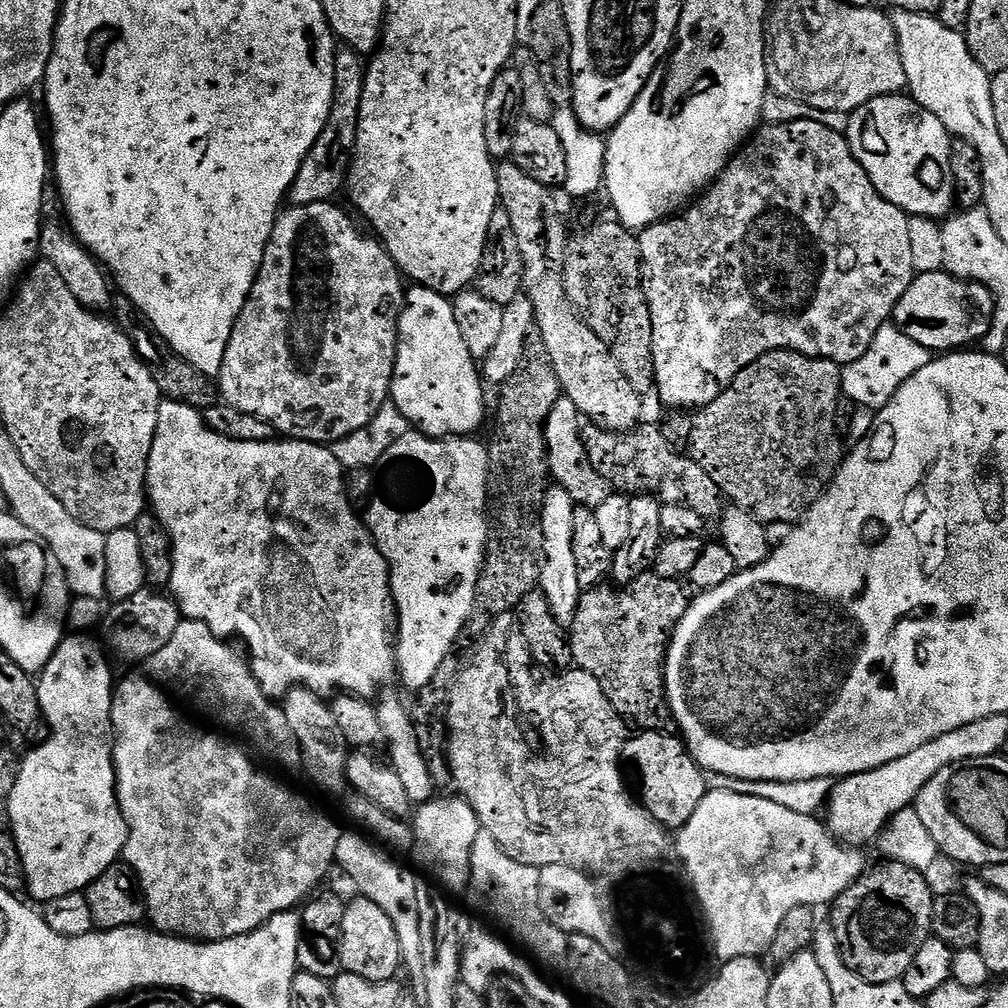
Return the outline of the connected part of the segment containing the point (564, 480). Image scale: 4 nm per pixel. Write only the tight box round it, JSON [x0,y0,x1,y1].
[544,398,610,509]

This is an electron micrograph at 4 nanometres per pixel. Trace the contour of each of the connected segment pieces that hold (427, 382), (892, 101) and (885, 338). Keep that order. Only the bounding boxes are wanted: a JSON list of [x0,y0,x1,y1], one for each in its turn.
[[391,286,484,438],[846,95,956,221],[840,322,933,410]]

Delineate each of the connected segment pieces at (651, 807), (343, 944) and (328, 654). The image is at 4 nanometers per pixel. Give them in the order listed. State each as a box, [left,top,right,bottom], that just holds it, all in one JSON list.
[[622,730,710,830],[340,898,402,982],[146,399,398,698]]

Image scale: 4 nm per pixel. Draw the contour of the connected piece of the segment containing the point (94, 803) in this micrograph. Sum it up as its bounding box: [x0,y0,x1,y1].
[6,635,128,906]

